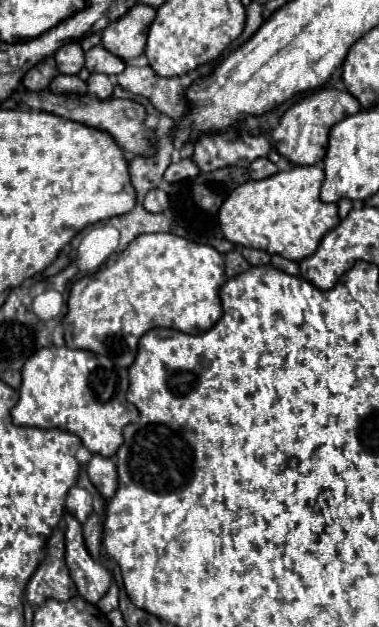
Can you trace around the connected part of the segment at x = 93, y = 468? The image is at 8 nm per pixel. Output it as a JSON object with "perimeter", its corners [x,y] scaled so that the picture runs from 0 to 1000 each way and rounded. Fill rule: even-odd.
{"perimeter":[[[248,724],[243,734],[232,737],[232,759],[237,769],[259,778],[274,797],[290,797],[296,788],[311,778],[311,756],[306,756],[306,740],[290,730]]]}

